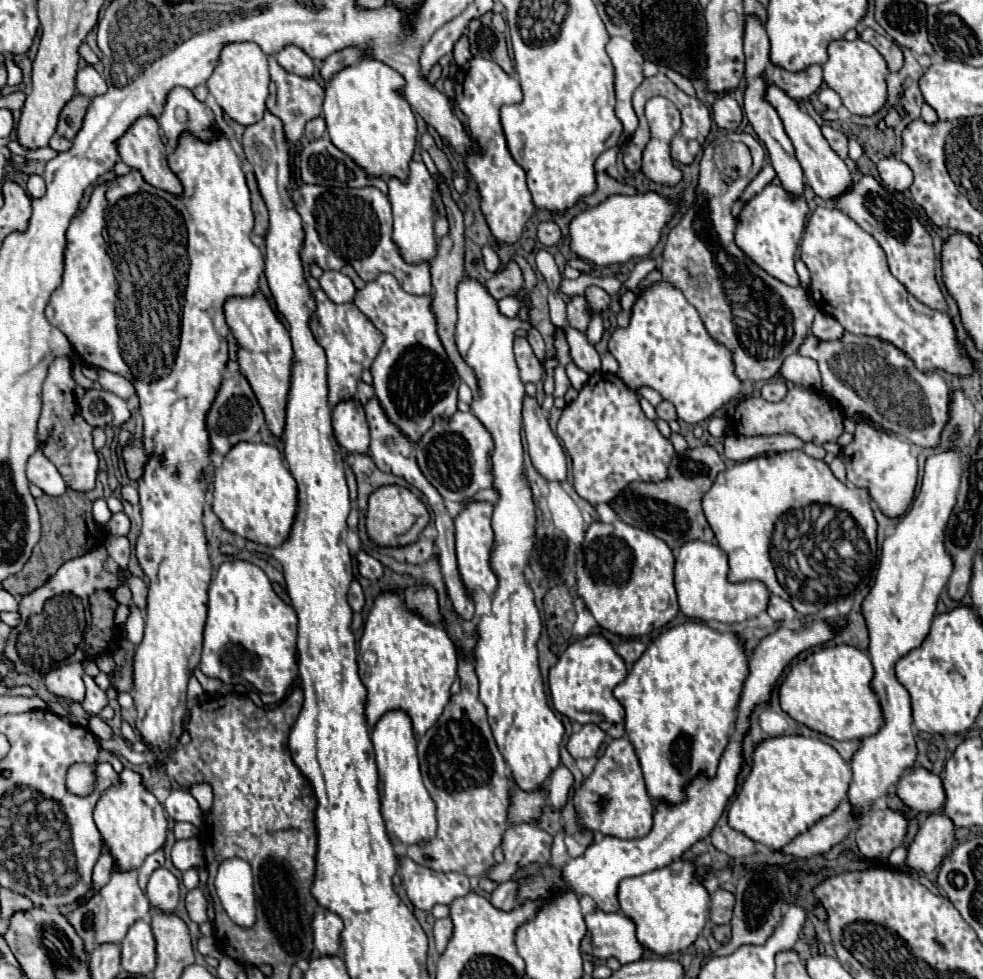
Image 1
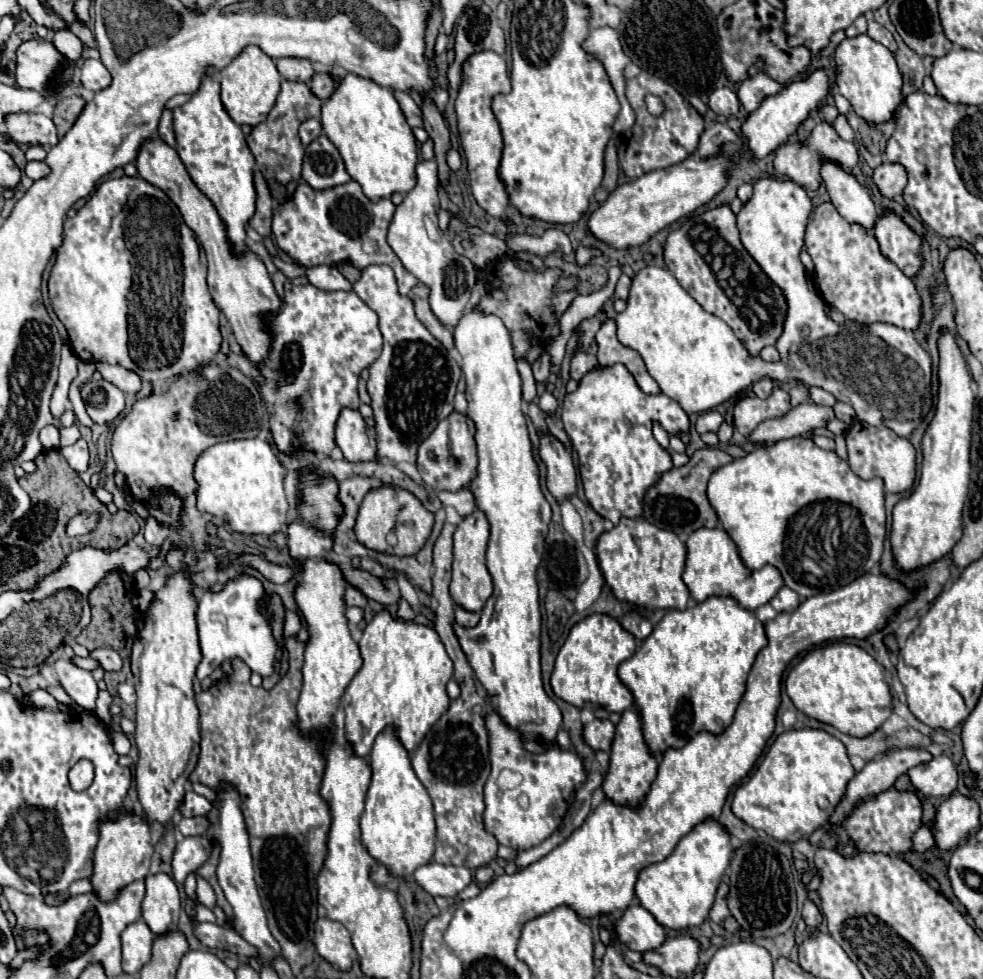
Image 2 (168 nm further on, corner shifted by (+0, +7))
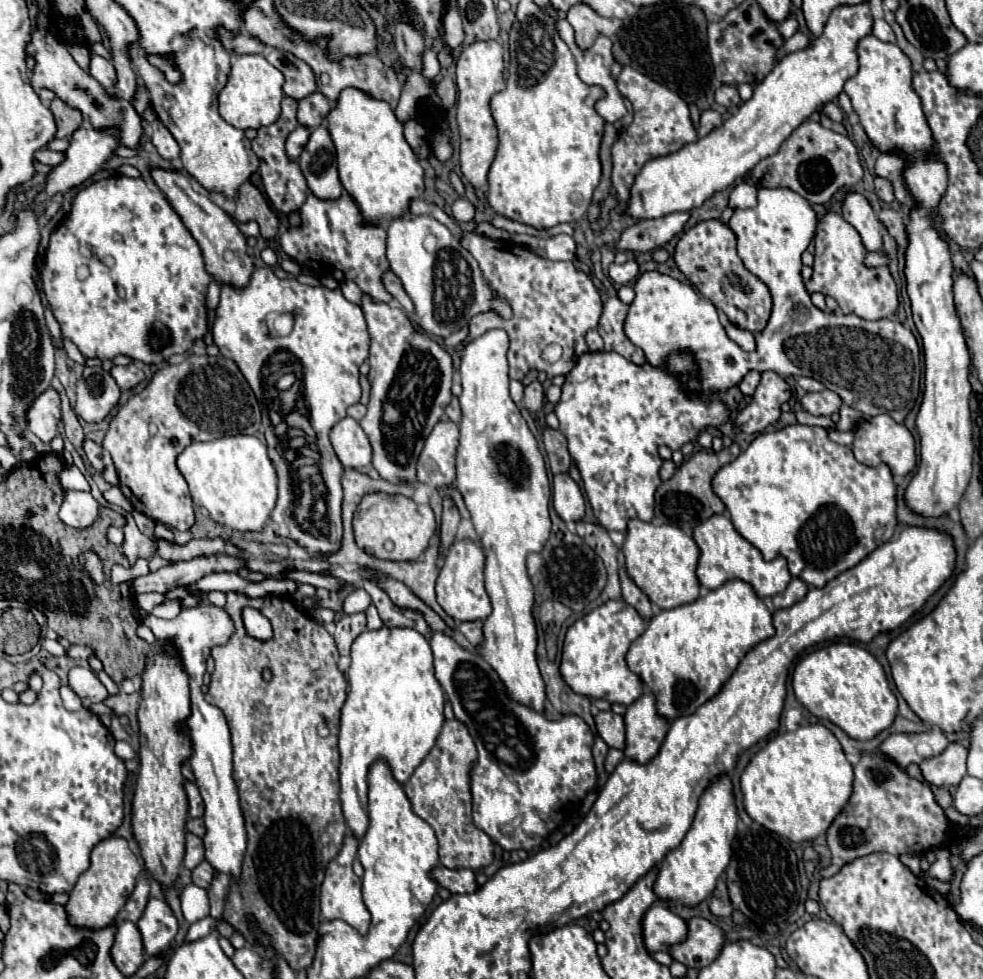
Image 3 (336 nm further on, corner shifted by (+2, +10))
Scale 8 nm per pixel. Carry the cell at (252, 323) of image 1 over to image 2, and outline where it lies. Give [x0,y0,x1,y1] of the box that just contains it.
[136,138,280,362]

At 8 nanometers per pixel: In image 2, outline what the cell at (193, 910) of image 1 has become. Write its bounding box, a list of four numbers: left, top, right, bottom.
[196,874,216,908]

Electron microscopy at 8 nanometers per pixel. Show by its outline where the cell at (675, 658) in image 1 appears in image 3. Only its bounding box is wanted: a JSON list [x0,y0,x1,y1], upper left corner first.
[626,579,774,719]

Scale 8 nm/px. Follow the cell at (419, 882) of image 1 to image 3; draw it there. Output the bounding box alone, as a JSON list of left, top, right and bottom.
[430,865,478,893]

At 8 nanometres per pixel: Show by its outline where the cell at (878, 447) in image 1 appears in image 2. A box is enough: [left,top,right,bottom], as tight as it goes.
[846,422,916,492]

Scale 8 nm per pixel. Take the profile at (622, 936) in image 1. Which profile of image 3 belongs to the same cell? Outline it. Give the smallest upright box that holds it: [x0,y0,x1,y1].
[642,901,686,951]

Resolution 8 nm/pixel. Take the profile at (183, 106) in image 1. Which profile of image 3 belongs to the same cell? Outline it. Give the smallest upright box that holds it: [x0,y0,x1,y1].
[150,121,180,159]

